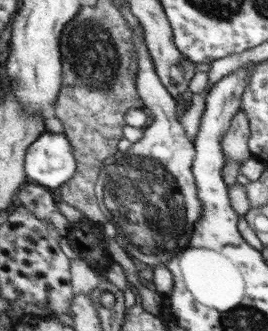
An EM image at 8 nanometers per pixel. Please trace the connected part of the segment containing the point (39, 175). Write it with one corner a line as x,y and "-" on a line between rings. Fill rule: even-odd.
47,131
29,151
27,175
35,183
59,190
60,186
70,183
77,175
77,156
74,146
64,133

